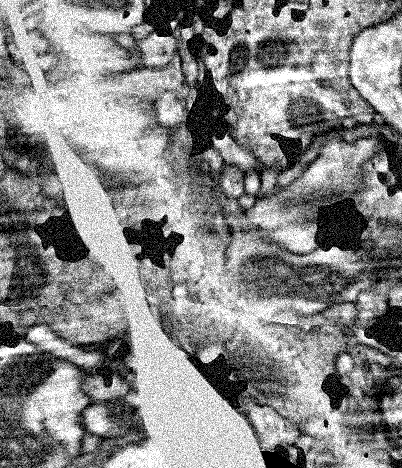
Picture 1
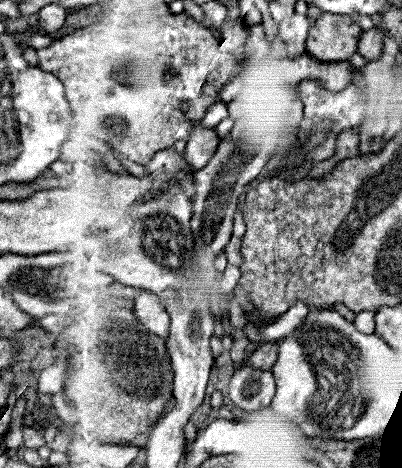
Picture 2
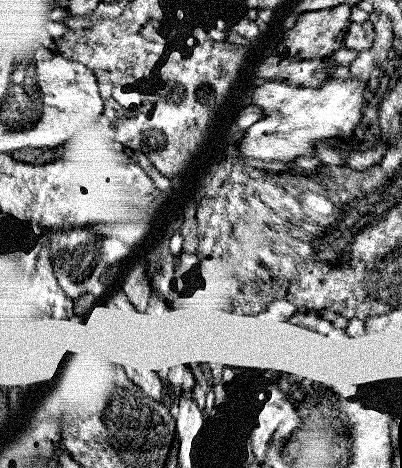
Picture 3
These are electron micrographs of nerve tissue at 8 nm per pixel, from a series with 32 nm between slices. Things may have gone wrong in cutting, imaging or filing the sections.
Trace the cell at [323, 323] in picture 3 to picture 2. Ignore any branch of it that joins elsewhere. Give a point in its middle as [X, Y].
[338, 384]

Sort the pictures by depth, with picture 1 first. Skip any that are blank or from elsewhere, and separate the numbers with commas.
1, 3, 2

